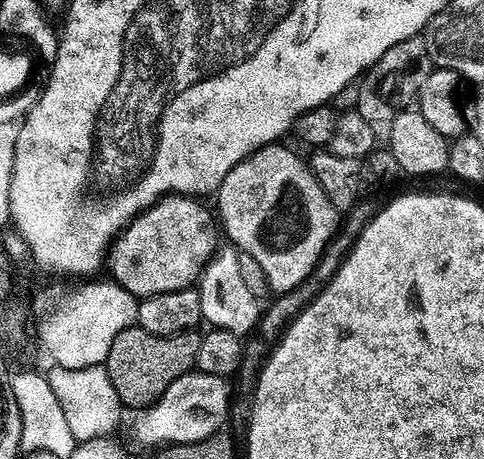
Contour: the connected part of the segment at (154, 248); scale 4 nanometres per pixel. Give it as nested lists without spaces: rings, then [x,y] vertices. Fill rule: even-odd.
[[[167,194],[161,196],[156,203],[149,205],[139,215],[132,217],[118,235],[113,239],[106,252],[107,274],[113,281],[124,287],[130,294],[137,298],[166,294],[170,290],[191,288],[200,279],[204,265],[208,263],[213,252],[218,247],[218,224],[213,213],[208,212],[199,204],[199,199],[188,194]]]

